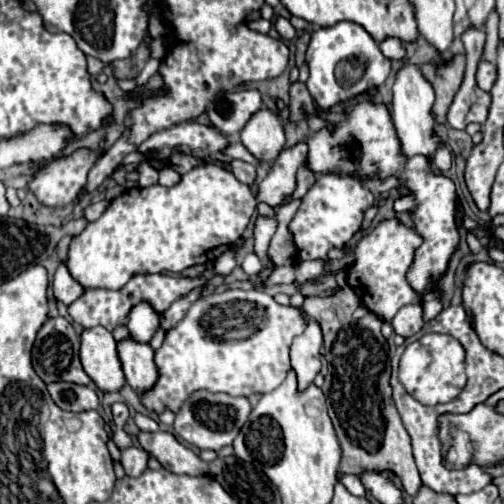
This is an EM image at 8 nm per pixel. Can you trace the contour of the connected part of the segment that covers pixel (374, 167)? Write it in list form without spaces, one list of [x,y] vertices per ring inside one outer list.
[[[360,100],[352,108],[344,110],[344,118],[332,128],[322,128],[306,138],[308,156],[306,166],[314,174],[330,174],[340,172],[342,176],[352,178],[390,178],[396,176],[402,186],[406,186],[408,194],[400,194],[394,200],[396,212],[410,212],[414,230],[422,236],[422,244],[414,252],[414,262],[406,274],[408,284],[416,294],[422,296],[422,318],[424,322],[432,320],[442,312],[442,288],[440,280],[448,270],[448,262],[452,254],[458,250],[460,234],[456,226],[456,188],[450,178],[444,174],[434,174],[432,162],[428,156],[406,158],[400,148],[400,140],[386,104],[378,104],[372,100]]]

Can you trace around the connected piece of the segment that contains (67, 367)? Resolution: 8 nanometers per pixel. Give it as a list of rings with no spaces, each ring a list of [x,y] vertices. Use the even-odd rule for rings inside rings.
[[[58,316],[58,318],[48,318],[44,322],[44,326],[38,330],[38,336],[36,336],[36,342],[34,342],[34,348],[32,348],[32,364],[34,364],[34,370],[36,374],[48,384],[48,382],[58,382],[58,380],[64,380],[64,382],[74,382],[74,384],[84,384],[88,386],[92,380],[90,376],[84,372],[82,364],[80,364],[80,356],[78,356],[78,348],[80,348],[80,340],[78,340],[78,334],[74,332],[72,324]]]

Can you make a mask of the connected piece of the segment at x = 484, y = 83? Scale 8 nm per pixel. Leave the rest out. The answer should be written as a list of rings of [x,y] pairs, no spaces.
[[[482,60],[482,64],[478,64],[478,74],[476,74],[478,86],[486,92],[490,92],[494,80],[496,80],[496,64]]]

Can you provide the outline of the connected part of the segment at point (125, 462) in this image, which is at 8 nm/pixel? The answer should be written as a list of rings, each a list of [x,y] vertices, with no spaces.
[[[138,446],[124,448],[124,450],[120,450],[120,454],[122,454],[120,462],[122,462],[124,472],[126,472],[128,476],[140,476],[140,474],[148,468],[148,466],[146,466],[146,462],[148,462],[148,452],[144,452],[144,450],[138,448]]]

